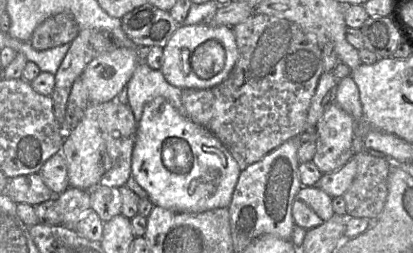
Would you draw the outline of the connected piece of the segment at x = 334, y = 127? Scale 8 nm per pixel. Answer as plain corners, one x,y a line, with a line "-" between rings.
335,102
325,110
315,126
316,153
311,160
322,174
338,170
354,156
356,127
354,118

